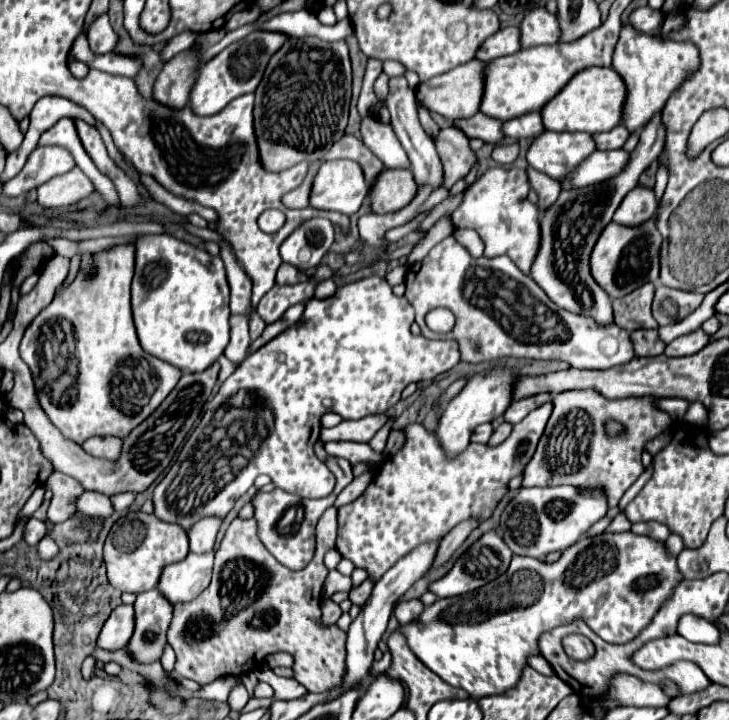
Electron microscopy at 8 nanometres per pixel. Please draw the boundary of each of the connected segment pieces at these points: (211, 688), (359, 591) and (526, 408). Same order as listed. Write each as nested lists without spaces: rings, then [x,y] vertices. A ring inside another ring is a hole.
[[[228,676],[228,678],[218,678],[210,684],[206,684],[200,692],[196,692],[196,696],[200,698],[212,698],[212,700],[220,700],[220,702],[226,702],[228,700],[228,694],[230,690],[240,682],[238,676]]]
[[[368,578],[368,580],[364,580],[364,584],[362,584],[362,586],[356,586],[356,588],[352,588],[352,590],[350,590],[350,602],[352,602],[352,604],[362,606],[362,604],[370,598],[372,588],[374,588],[374,582],[370,582],[370,578]]]
[[[536,394],[536,396],[530,396],[530,398],[522,398],[522,400],[514,400],[510,404],[510,408],[504,412],[504,420],[508,424],[518,424],[526,414],[530,414],[532,410],[536,410],[538,406],[542,406],[546,400],[550,400],[552,396],[550,394]]]

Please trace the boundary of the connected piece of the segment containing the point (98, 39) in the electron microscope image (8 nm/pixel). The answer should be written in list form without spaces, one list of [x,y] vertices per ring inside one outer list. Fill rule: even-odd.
[[[100,14],[92,20],[92,24],[88,26],[86,30],[86,36],[88,36],[88,42],[90,42],[90,50],[94,54],[106,54],[114,48],[114,44],[118,42],[118,36],[116,32],[112,30],[110,26],[110,18],[108,14]]]

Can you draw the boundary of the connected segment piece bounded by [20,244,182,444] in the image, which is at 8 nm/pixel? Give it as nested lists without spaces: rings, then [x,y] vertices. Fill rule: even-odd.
[[[114,246],[94,254],[94,276],[86,276],[80,268],[68,286],[60,286],[50,306],[46,306],[26,328],[20,342],[22,358],[30,362],[34,382],[38,388],[40,404],[48,412],[52,424],[70,440],[82,444],[90,436],[116,436],[126,438],[142,420],[146,420],[178,384],[182,370],[150,356],[142,350],[130,308],[130,282],[134,276],[134,246]],[[52,318],[64,318],[74,326],[74,358],[78,360],[76,388],[78,396],[70,402],[68,392],[42,390],[42,366],[38,354],[38,340],[42,324]]]

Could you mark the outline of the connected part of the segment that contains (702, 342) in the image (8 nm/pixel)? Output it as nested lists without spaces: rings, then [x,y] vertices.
[[[698,328],[698,330],[690,332],[690,334],[686,334],[686,336],[680,336],[680,338],[672,340],[666,346],[664,354],[666,356],[690,356],[690,354],[700,352],[708,342],[710,342],[710,336],[702,328]]]

